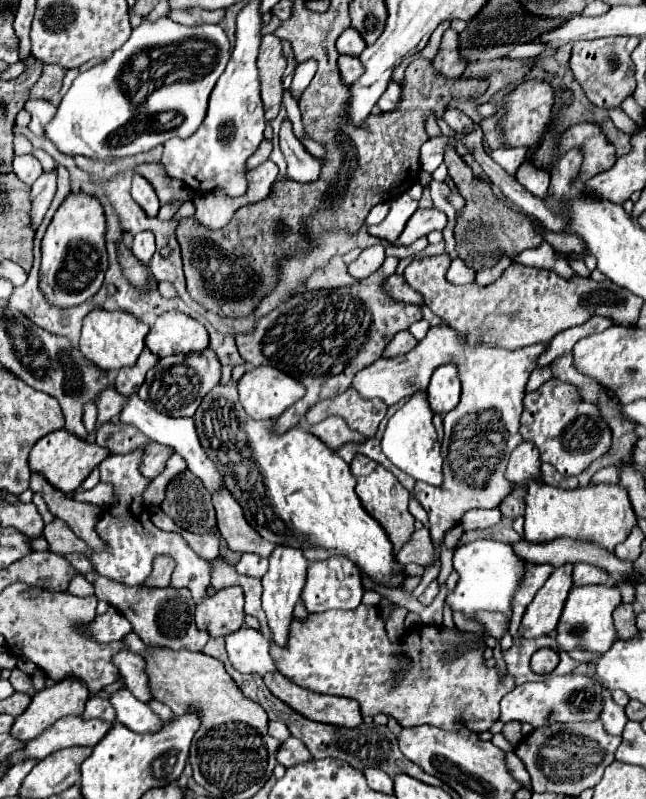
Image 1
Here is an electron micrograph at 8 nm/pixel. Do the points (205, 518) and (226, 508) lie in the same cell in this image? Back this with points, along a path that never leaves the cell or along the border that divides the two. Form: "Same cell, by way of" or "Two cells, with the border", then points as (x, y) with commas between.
Two cells, with the border (210, 492), (212, 504), (216, 511), (216, 520), (220, 534), (225, 538), (227, 545), (229, 545), (229, 547), (233, 551), (238, 551), (243, 554)

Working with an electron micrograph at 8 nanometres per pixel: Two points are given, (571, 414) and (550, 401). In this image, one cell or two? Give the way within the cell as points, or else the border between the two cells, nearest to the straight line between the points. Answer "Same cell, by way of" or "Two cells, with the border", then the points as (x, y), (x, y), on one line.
Same cell, by way of (562, 406)

